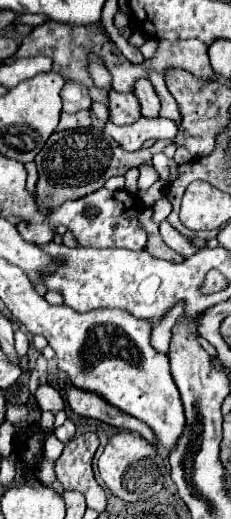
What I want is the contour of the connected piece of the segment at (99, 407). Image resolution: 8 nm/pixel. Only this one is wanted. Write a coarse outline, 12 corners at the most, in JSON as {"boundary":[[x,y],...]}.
{"boundary":[[66,383],[68,405],[82,417],[138,431],[156,443],[152,429],[116,409],[102,395]]}

